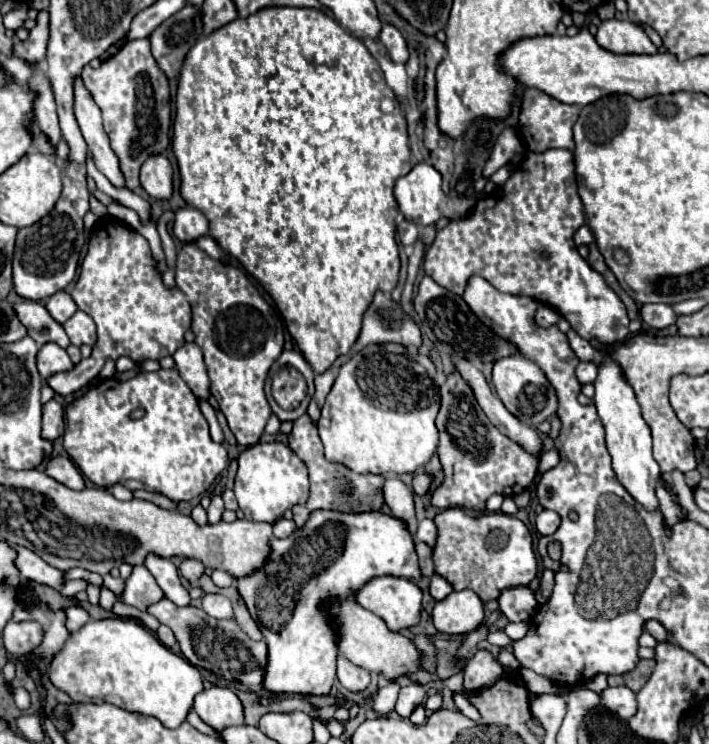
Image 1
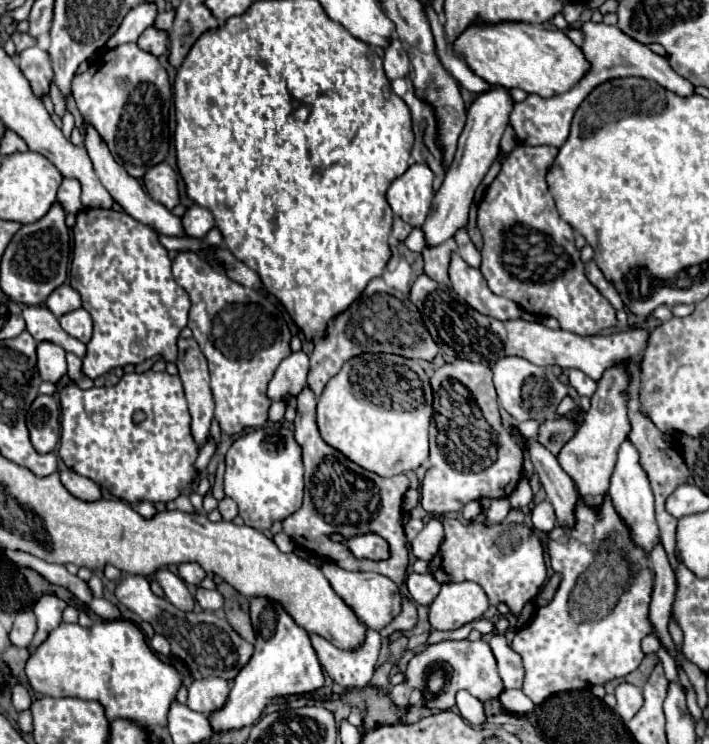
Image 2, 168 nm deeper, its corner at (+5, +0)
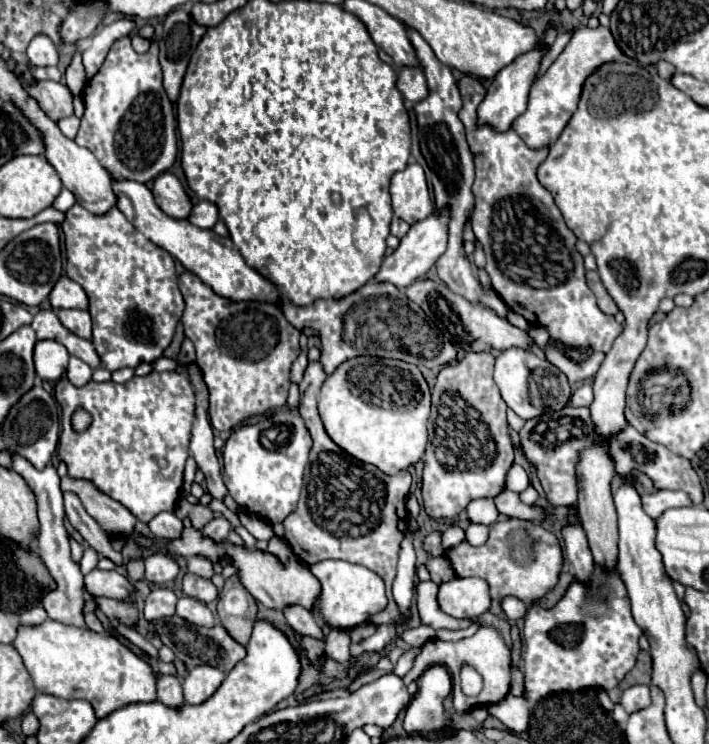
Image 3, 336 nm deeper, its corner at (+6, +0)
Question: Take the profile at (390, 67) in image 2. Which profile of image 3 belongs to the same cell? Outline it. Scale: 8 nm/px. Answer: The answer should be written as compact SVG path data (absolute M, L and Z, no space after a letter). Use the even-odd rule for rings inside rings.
M401 67L397 75L397 89L409 101L421 101L427 97L427 81L419 67Z

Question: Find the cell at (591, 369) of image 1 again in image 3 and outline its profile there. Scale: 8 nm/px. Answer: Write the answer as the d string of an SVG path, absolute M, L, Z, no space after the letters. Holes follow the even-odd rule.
M589 383L585 385L579 385L571 397L571 405L573 407L589 407L593 401L593 389Z

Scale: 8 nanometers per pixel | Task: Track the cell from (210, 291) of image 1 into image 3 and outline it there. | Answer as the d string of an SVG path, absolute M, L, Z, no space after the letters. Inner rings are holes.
M185 271L179 275L179 289L185 299L183 329L193 341L197 351L197 365L203 371L203 379L209 387L209 419L217 431L231 431L241 421L263 415L269 409L279 409L287 401L289 391L289 369L299 355L299 331L285 321L281 309L265 301L231 301L217 295L209 285L205 285L195 273Z

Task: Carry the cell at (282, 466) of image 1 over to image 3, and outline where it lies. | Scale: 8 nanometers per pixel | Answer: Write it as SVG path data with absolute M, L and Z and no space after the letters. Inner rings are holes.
M277 411L271 417L259 419L255 425L243 425L231 433L223 447L223 483L241 511L273 525L283 523L297 509L309 449L311 437L301 417L297 413Z

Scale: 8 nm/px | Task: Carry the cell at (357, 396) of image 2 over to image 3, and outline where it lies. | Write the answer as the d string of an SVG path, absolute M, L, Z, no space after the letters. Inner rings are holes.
M355 357L355 359L349 359L345 363L341 363L333 375L329 375L325 379L325 383L321 387L321 393L319 393L319 415L321 415L321 421L325 425L327 435L341 449L345 449L349 455L353 455L355 459L359 459L363 463L375 465L377 469L381 469L387 475L395 475L395 473L399 473L399 471L415 465L423 457L425 447L427 447L427 419L429 419L429 409L431 409L431 393L429 393L429 385L427 385L425 377L417 369L417 365L411 365L411 363L405 363L405 361L397 361L397 359L383 359L383 357Z

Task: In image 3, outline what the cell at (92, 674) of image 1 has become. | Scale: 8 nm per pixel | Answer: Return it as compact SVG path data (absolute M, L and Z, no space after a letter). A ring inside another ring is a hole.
M45 621L37 627L19 627L13 647L19 651L39 693L61 699L85 699L93 705L99 719L131 703L157 701L159 673L113 635Z

